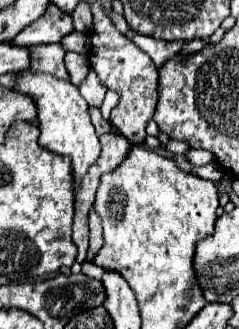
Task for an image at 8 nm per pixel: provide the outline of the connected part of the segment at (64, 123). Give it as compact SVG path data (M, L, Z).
M22 71L18 77L16 89L34 97L38 105L38 119L40 119L40 143L52 153L66 155L72 159L72 177L74 177L74 191L80 191L82 177L88 169L96 163L100 155L100 141L94 131L94 125L88 115L88 103L78 93L78 87L70 81L56 79L54 75L34 75L32 71Z

